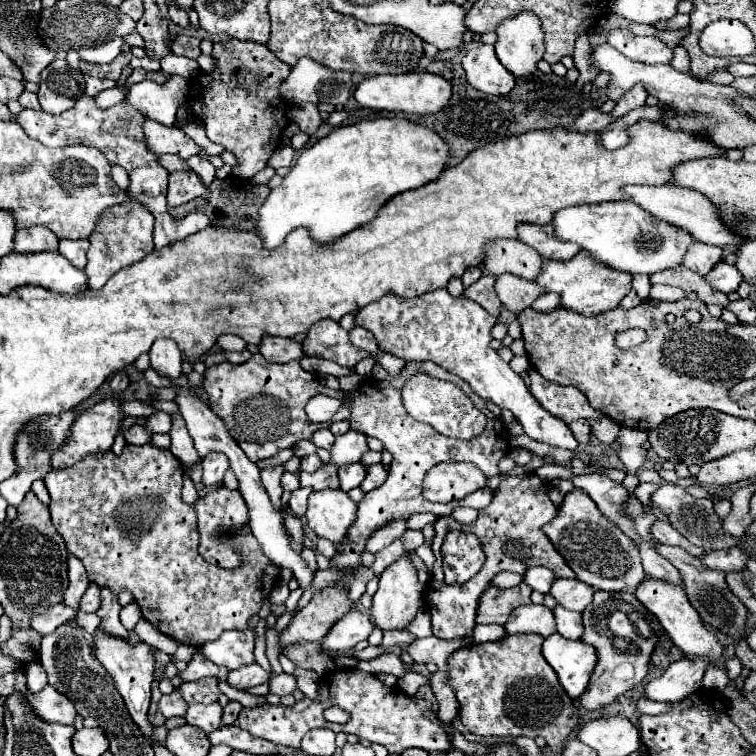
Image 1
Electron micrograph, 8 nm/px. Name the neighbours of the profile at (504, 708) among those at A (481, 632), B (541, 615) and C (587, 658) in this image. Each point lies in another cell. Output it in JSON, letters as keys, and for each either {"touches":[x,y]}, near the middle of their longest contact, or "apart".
{"A":{"touches":[490,641]},"B":{"touches":[526,633]},"C":{"touches":[555,672]}}

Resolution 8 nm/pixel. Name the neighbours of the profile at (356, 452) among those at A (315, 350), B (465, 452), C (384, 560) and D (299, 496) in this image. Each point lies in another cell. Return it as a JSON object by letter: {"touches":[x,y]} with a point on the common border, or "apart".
{"A":"apart","B":{"touches":[360,431]},"C":"apart","D":"apart"}

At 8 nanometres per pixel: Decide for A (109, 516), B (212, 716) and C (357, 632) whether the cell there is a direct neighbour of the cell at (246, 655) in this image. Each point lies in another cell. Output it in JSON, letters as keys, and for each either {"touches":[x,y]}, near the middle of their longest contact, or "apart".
{"A":{"touches":[228,630]},"B":"apart","C":"apart"}

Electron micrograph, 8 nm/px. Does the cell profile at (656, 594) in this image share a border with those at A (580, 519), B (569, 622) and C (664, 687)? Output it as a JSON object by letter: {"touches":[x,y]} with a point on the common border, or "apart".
{"A":{"touches":[640,582]},"B":"apart","C":{"touches":[695,659]}}

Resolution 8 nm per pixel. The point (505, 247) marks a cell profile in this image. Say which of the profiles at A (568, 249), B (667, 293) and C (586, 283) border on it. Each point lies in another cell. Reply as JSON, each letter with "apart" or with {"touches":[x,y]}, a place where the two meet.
{"A":{"touches":[531,248]},"B":"apart","C":{"touches":[541,270]}}

